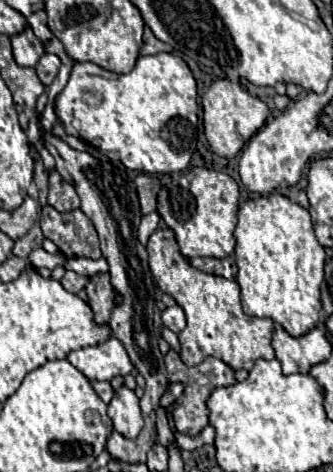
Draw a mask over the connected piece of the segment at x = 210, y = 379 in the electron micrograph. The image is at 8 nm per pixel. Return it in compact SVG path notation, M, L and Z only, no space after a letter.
M169 349L169 353L165 355L165 365L167 365L167 371L169 371L169 381L171 383L183 383L185 385L185 391L183 395L175 401L173 405L173 421L175 421L175 427L177 431L181 433L187 433L187 435L197 435L203 427L207 427L207 415L209 415L209 409L205 405L209 393L215 389L215 387L225 387L225 385L233 385L237 383L235 377L233 377L233 369L229 365L225 365L221 359L215 359L215 357L209 357L205 359L201 365L195 365L195 367L187 367L181 359L179 359L179 353Z

